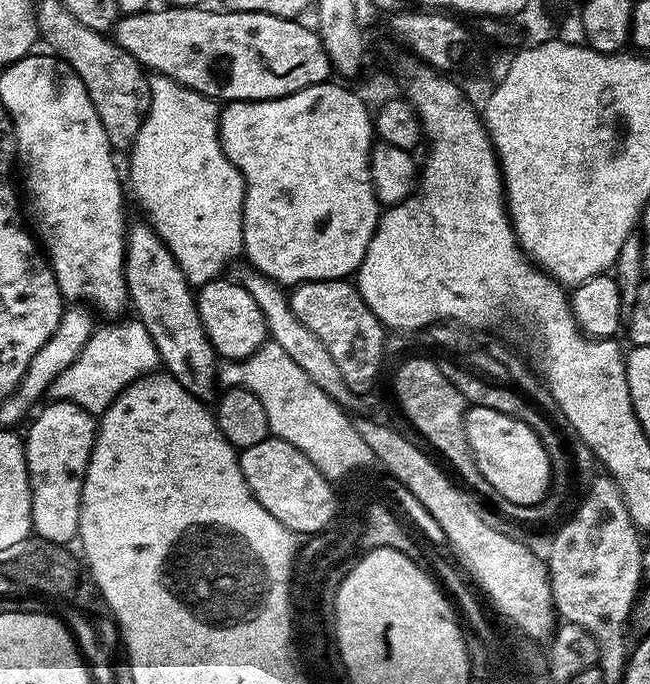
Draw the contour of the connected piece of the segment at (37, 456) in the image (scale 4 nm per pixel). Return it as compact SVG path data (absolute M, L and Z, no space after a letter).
M57 399L48 403L52 404L45 403L31 417L28 436L26 432L23 437L32 491L32 530L39 539L68 546L80 535L80 499L97 421L80 404Z

